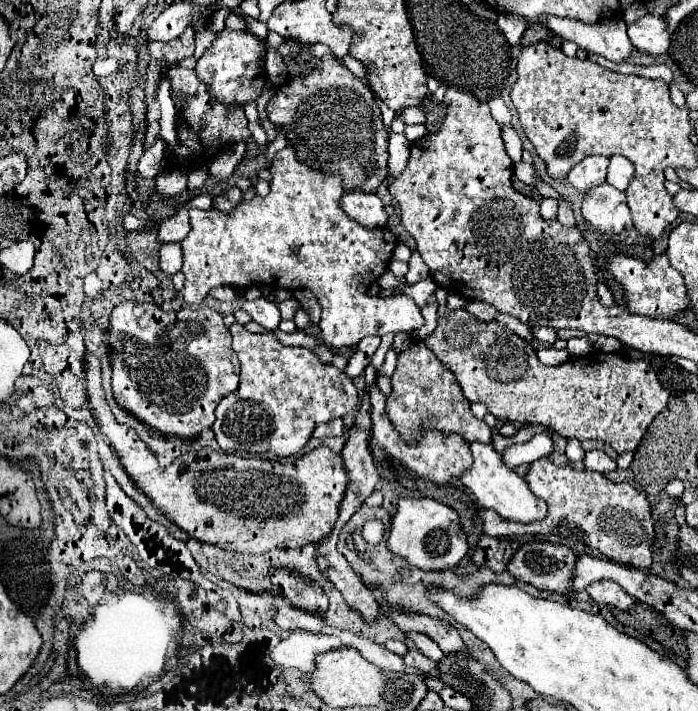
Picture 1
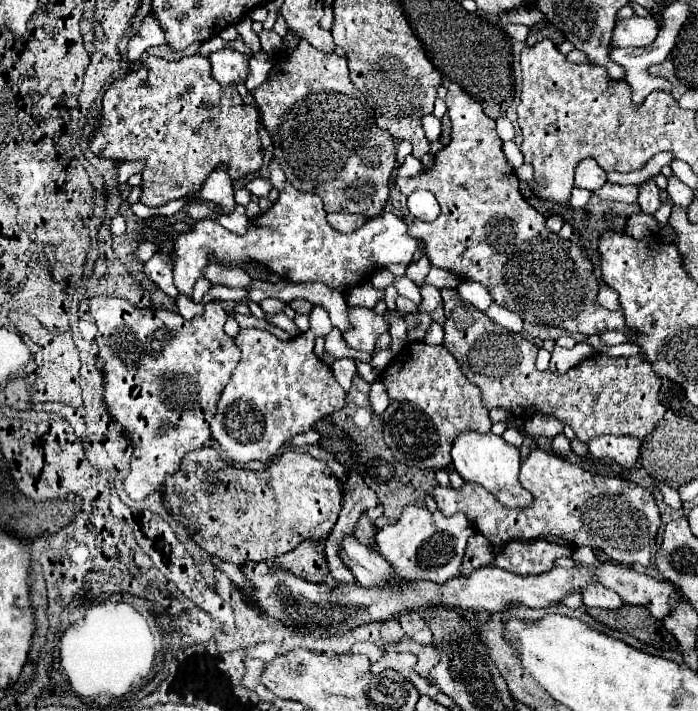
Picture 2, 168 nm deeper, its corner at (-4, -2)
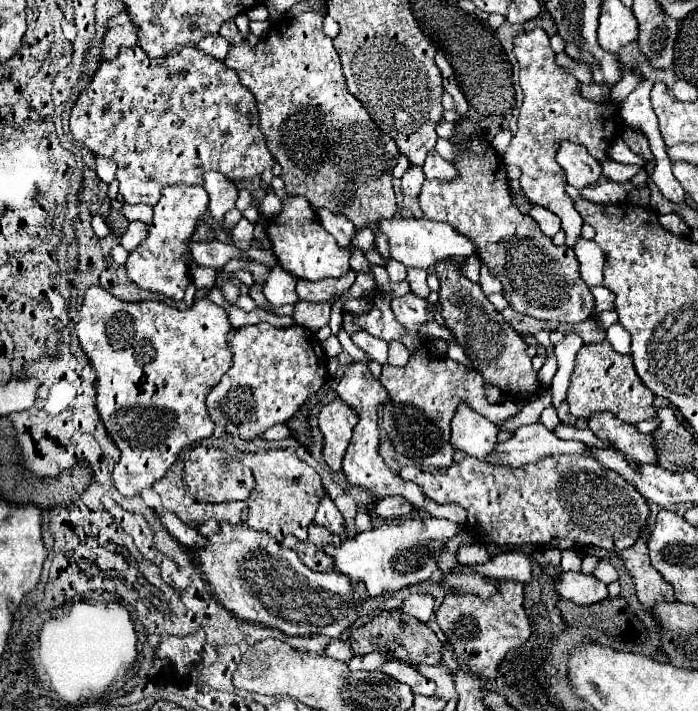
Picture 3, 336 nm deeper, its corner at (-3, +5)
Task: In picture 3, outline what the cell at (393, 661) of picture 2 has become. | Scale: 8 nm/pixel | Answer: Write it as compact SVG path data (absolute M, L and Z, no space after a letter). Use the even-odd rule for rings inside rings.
M367 653L367 655L361 655L361 657L353 657L347 661L349 669L353 671L375 671L379 669L383 663L387 663L389 659L383 655L383 653Z

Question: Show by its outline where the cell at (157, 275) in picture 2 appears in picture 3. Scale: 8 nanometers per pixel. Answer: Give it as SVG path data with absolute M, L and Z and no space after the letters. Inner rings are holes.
M171 185L161 191L159 203L153 207L153 221L149 223L147 239L141 241L141 247L129 253L125 261L127 277L141 289L163 293L173 301L183 301L185 289L191 283L187 257L190 255L188 242L203 219L209 207L209 195L203 187L197 185Z

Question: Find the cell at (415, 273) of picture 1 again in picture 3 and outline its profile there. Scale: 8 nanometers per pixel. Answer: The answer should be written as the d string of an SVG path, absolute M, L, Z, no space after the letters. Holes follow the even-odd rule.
M409 269L407 281L409 281L411 293L415 293L417 297L425 299L431 293L431 289L427 287L427 271L425 269Z

